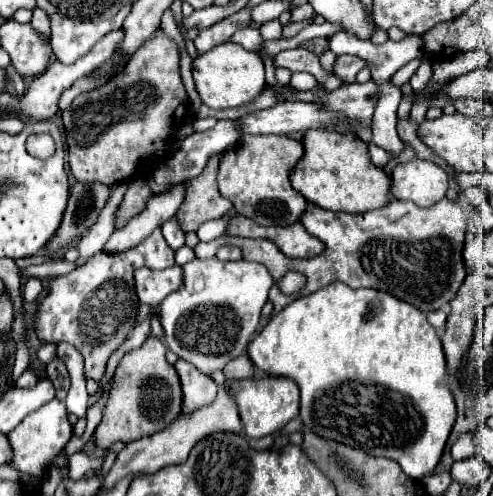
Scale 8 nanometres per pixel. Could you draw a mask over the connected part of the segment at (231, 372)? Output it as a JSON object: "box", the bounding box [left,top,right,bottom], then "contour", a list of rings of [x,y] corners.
{"box":[222,353,254,379],"contour":[[[242,353],[240,357],[232,359],[222,371],[224,371],[226,379],[246,379],[246,377],[254,375],[254,365],[252,365],[252,361],[248,359],[248,355]]]}

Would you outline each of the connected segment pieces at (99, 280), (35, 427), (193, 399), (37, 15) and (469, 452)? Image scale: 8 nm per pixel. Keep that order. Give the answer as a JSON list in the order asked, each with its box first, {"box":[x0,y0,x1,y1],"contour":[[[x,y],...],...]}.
[{"box":[36,227,174,381],"contour":[[[160,227],[154,229],[140,245],[122,253],[94,253],[88,263],[50,283],[48,295],[36,313],[36,335],[48,343],[66,341],[84,355],[86,377],[98,381],[104,375],[108,357],[122,345],[130,333],[138,299],[134,295],[132,271],[138,267],[166,269],[174,265],[174,251],[164,241]]]},{"box":[8,399,72,479],"contour":[[[52,399],[48,405],[30,413],[14,431],[8,433],[8,443],[12,447],[10,465],[24,475],[42,479],[46,475],[46,465],[62,451],[62,447],[70,441],[70,437],[72,437],[72,429],[66,417],[66,407],[58,399]]]},{"box":[174,359,218,415],"contour":[[[178,359],[174,367],[178,371],[182,395],[184,395],[182,415],[188,415],[190,411],[196,411],[216,399],[218,385],[208,375],[196,371],[196,367],[192,367],[188,361],[182,361],[182,359]]]},{"box":[32,7,50,39],"contour":[[[38,7],[34,9],[34,17],[32,17],[32,29],[36,31],[36,33],[40,33],[40,35],[44,35],[46,39],[50,37],[50,21],[48,21],[48,15],[44,15]]]},{"box":[450,433,476,461],"contour":[[[464,433],[462,437],[456,439],[456,443],[452,445],[450,449],[450,455],[454,461],[462,461],[462,459],[468,459],[472,457],[476,451],[474,451],[474,439],[470,433]]]}]

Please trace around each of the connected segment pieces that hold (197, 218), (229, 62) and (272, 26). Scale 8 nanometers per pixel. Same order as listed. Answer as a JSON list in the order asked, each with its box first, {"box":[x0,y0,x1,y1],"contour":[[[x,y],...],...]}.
[{"box":[178,155,232,233],"contour":[[[216,155],[208,161],[202,175],[188,181],[190,187],[186,191],[186,199],[178,211],[178,217],[182,219],[180,221],[182,231],[186,233],[196,231],[202,223],[210,219],[218,219],[232,209],[232,203],[224,199],[218,191],[218,183],[216,183],[218,165],[220,165],[220,157]]]},{"box":[192,43,266,109],"contour":[[[222,43],[210,49],[208,53],[198,55],[198,59],[192,65],[194,71],[194,83],[196,91],[212,109],[228,109],[228,107],[240,107],[250,101],[254,101],[266,87],[264,79],[264,63],[258,53],[246,51],[240,45],[234,43]]]},{"box":[260,19,282,39],"contour":[[[272,19],[272,21],[266,21],[260,25],[260,35],[264,39],[280,39],[282,35],[282,25],[278,19]]]}]

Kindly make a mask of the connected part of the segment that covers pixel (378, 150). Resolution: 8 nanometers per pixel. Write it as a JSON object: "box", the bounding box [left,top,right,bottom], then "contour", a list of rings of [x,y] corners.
{"box":[368,143,394,167],"contour":[[[368,143],[368,147],[370,147],[372,163],[374,163],[376,167],[384,167],[388,161],[392,161],[392,159],[394,159],[390,151],[384,151],[382,147],[378,147],[378,145],[374,145],[374,143]]]}

